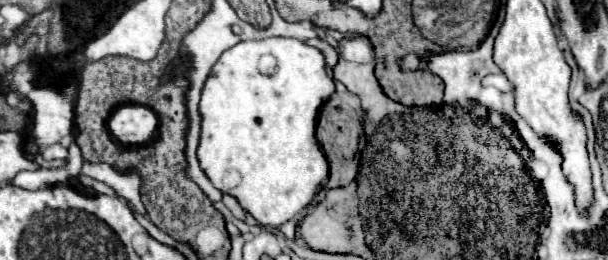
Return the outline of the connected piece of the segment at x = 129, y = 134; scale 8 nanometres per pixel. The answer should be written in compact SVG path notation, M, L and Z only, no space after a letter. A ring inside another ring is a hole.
M123 104L113 114L111 120L107 120L107 128L111 136L121 146L141 146L155 138L155 128L159 126L159 120L155 112L147 106L137 104Z

